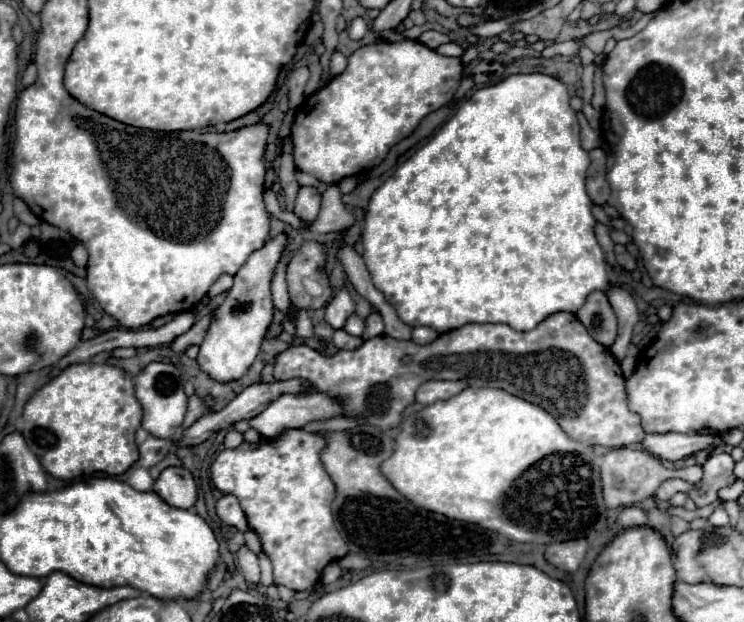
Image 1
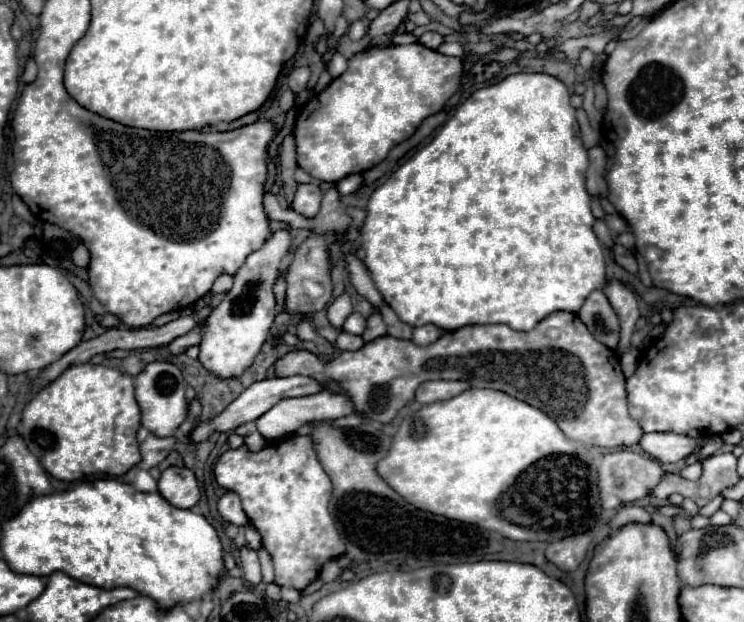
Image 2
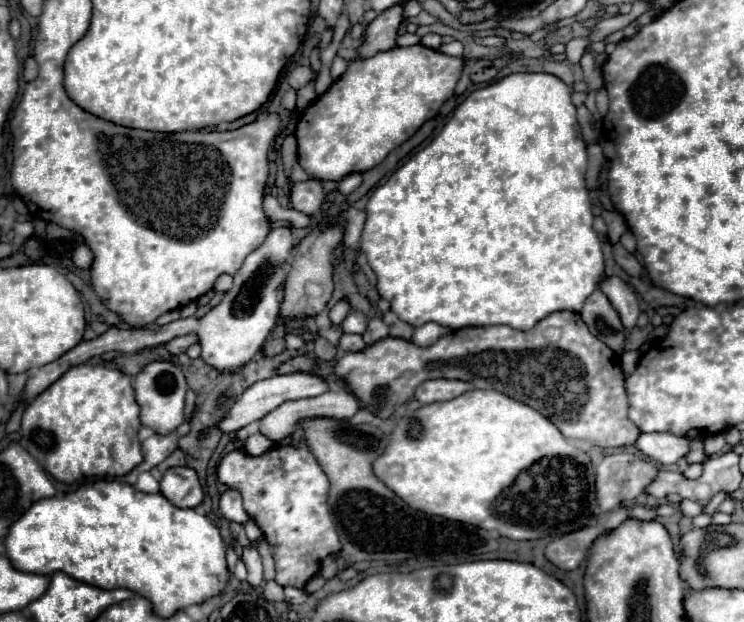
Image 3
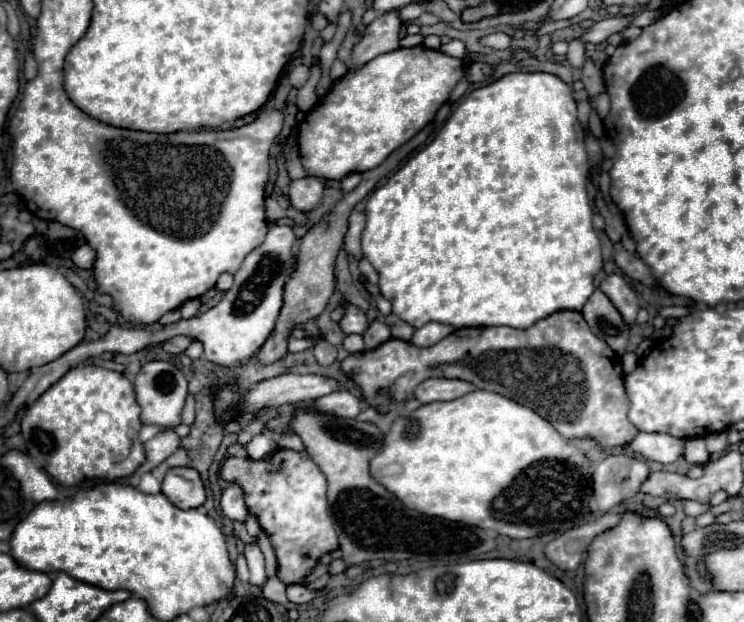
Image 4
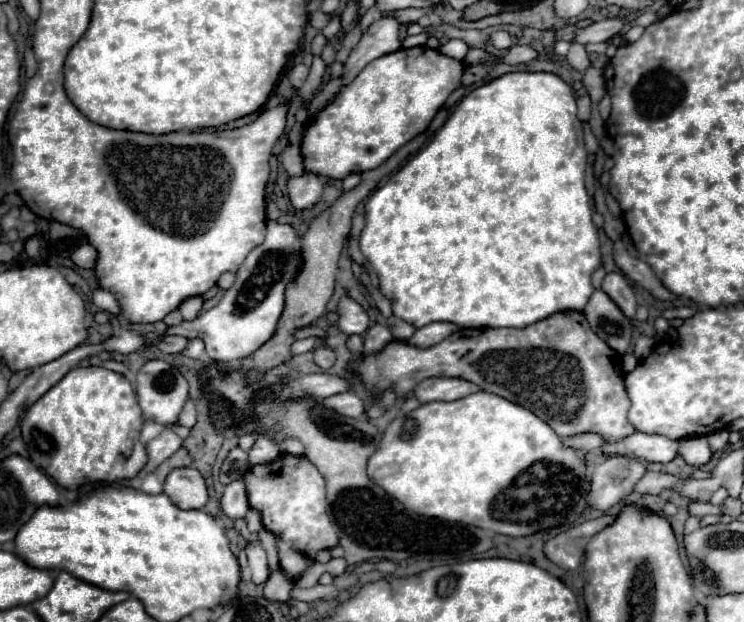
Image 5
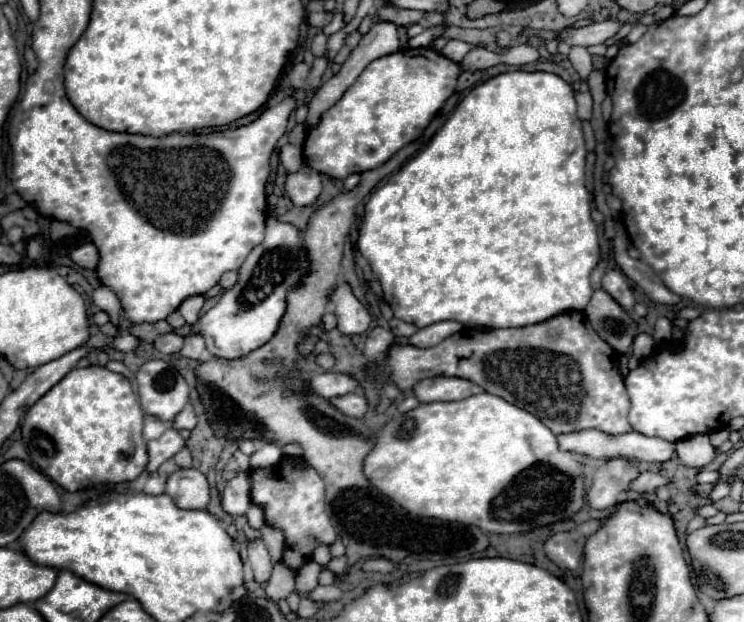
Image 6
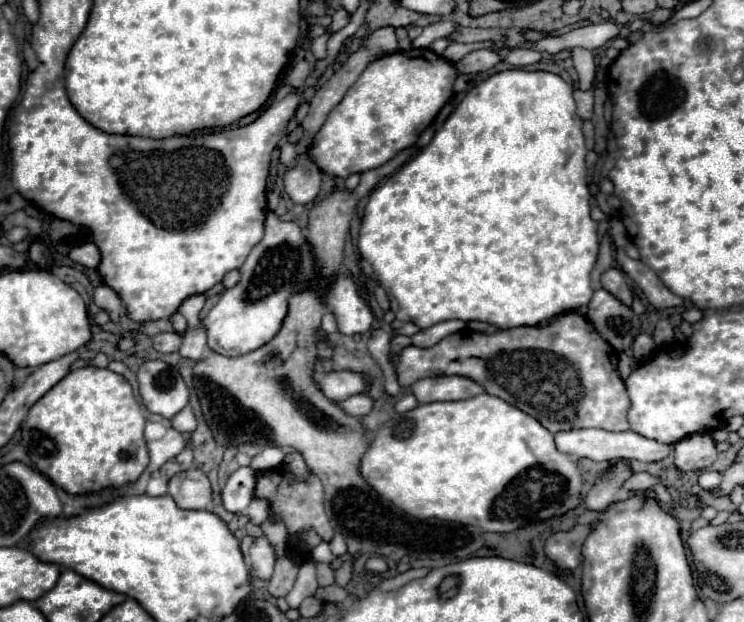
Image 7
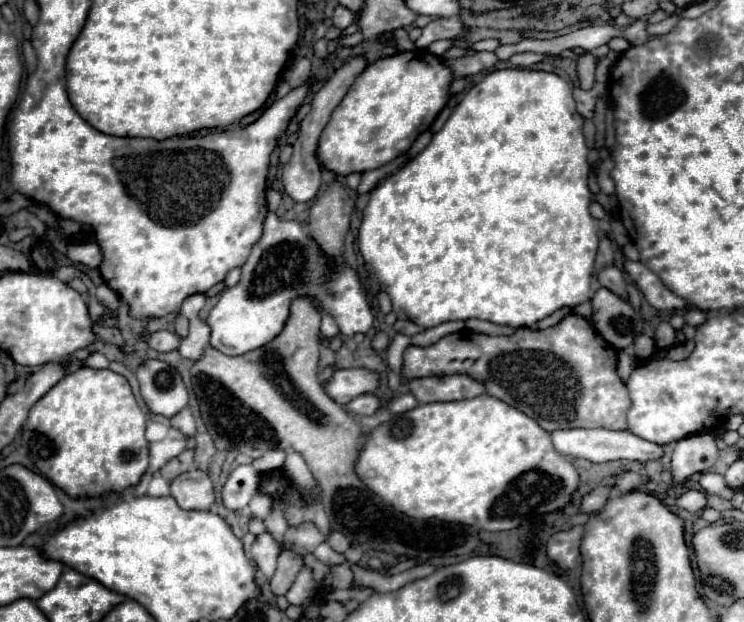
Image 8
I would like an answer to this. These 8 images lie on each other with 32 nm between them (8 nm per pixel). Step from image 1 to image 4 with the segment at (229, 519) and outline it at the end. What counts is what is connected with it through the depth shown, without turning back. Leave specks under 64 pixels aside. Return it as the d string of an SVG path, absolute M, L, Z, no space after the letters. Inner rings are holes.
M228 484L228 488L222 492L220 506L226 518L230 520L244 520L248 514L246 502L244 502L244 490L240 484Z

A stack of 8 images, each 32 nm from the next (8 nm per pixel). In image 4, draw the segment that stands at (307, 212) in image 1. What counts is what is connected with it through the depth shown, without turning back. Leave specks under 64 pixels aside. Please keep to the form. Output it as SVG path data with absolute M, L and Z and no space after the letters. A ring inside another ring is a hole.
M306 176L306 178L290 182L288 196L290 196L290 202L296 210L310 212L322 200L322 190L324 190L324 184L320 178Z

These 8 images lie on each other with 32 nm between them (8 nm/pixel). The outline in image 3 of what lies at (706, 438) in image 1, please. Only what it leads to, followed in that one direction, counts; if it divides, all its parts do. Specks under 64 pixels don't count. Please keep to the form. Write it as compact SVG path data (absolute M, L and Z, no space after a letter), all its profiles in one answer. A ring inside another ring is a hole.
M652 432L652 434L640 434L638 440L634 442L634 448L654 462L674 464L682 456L686 456L688 444L690 444L688 438Z

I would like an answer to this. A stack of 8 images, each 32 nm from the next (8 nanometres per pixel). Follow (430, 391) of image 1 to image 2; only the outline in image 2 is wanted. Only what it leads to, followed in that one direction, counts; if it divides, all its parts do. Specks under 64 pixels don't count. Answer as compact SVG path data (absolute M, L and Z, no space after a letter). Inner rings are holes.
M430 380L418 386L416 400L420 404L432 404L438 400L450 400L462 392L472 388L470 384L464 384L464 380Z

